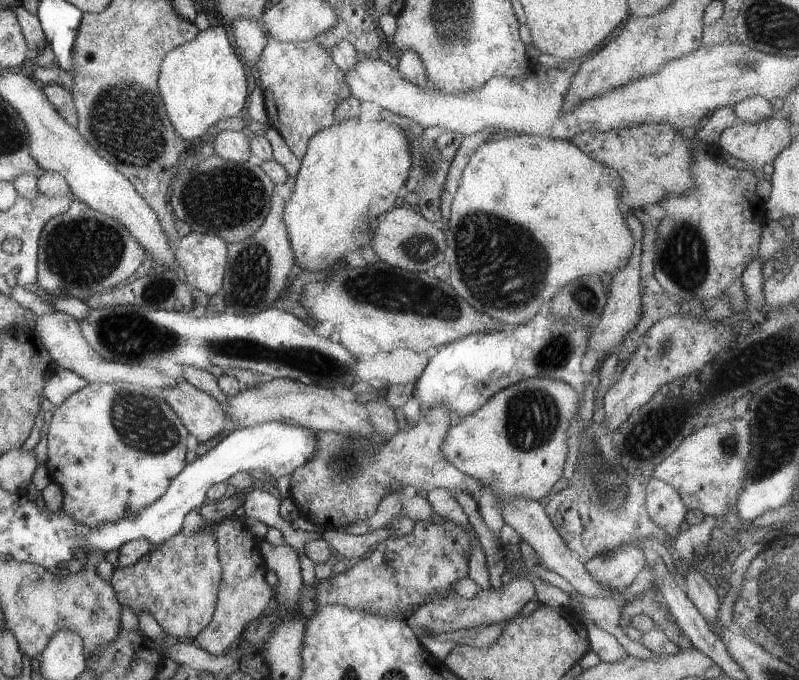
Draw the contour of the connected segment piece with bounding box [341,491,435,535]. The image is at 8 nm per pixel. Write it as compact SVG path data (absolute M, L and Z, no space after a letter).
M393 491L383 496L375 514L341 528L341 531L352 535L364 535L375 529L385 527L388 521L396 517L407 517L416 523L430 519L433 515L435 513L426 499L408 491Z

